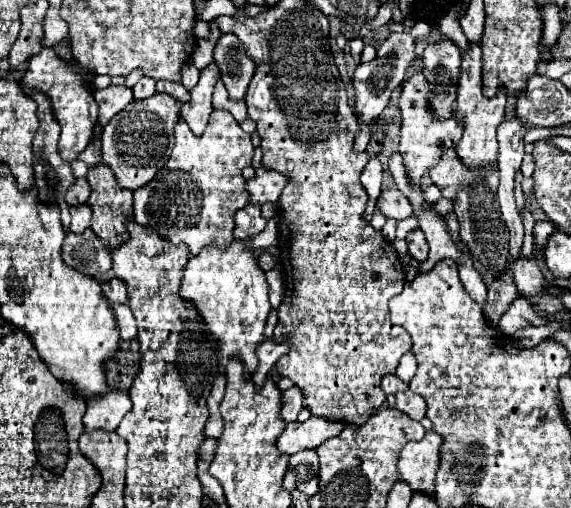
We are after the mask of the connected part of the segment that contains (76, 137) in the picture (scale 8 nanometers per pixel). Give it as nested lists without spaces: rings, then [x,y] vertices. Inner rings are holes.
[[[44,47],[40,53],[36,53],[28,61],[28,71],[24,73],[24,77],[20,81],[22,89],[38,89],[50,97],[54,117],[58,119],[58,123],[62,127],[58,147],[60,147],[60,157],[64,161],[74,161],[94,137],[94,129],[98,125],[98,105],[92,97],[94,77],[96,75],[90,73],[86,67],[82,67],[76,59],[64,61],[56,53],[56,49]]]

